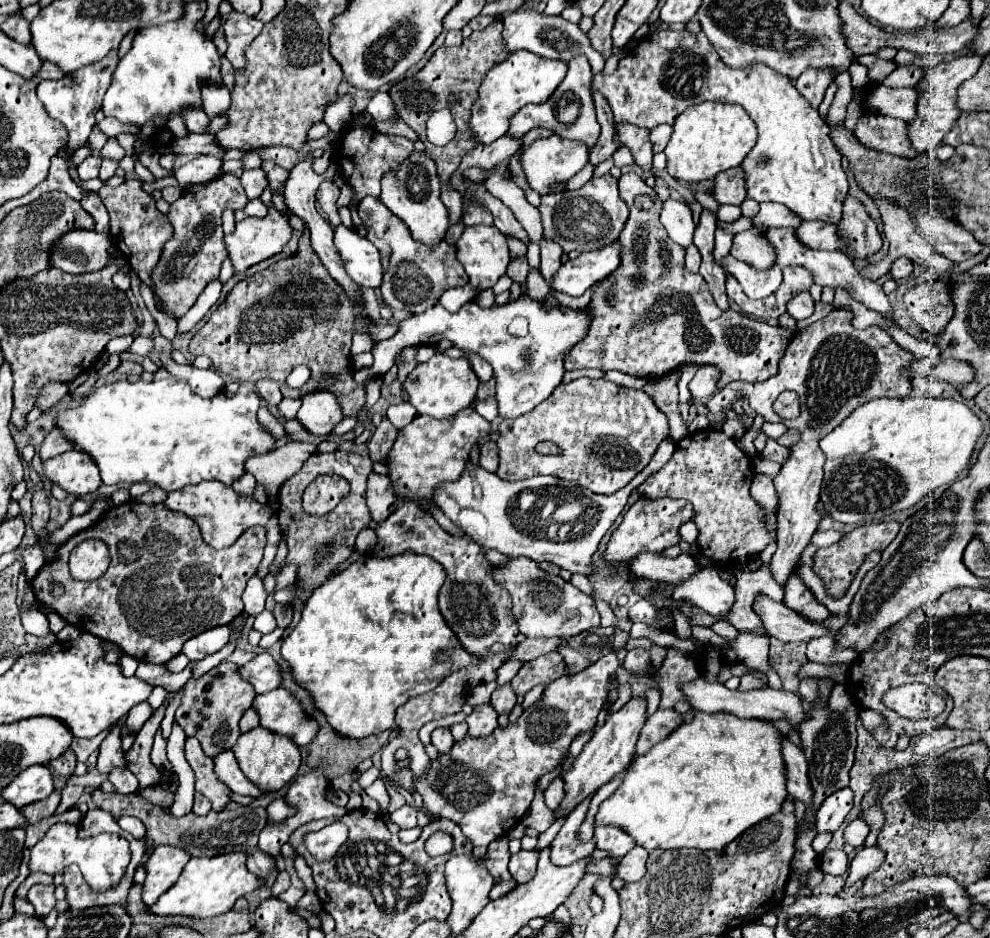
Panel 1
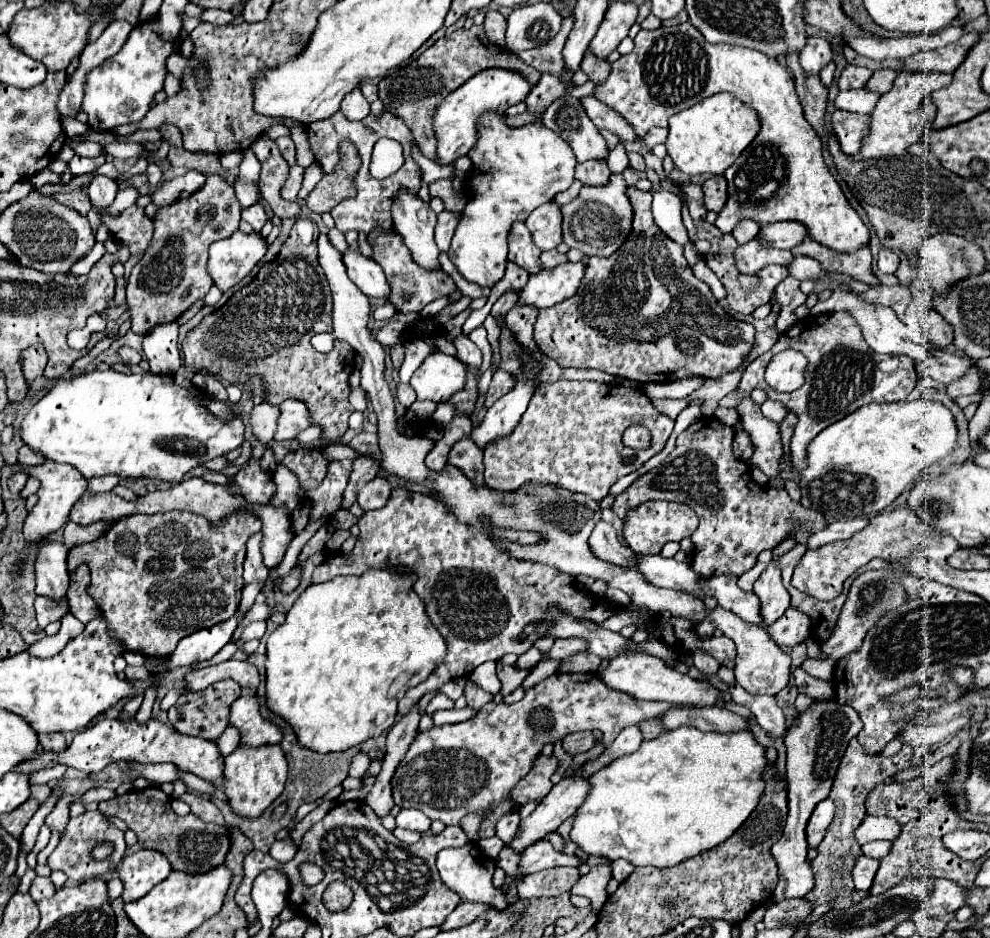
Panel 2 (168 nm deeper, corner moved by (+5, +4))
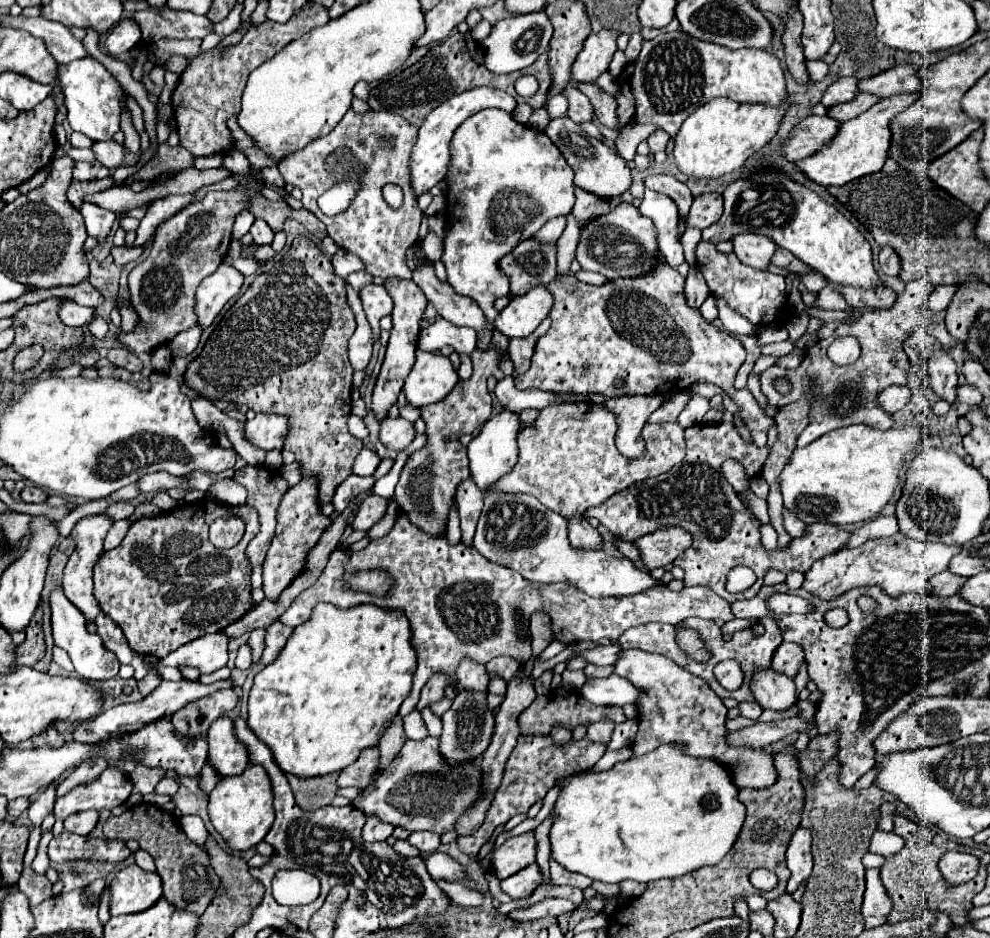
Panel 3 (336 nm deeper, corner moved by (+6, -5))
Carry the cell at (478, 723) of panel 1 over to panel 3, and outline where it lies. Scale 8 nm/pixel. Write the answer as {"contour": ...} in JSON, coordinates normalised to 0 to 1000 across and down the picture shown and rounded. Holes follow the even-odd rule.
{"contour":[[[467,704],[467,710],[463,712],[463,731],[469,738],[493,738],[493,719],[489,714],[489,710],[483,710],[481,706],[475,704]]]}

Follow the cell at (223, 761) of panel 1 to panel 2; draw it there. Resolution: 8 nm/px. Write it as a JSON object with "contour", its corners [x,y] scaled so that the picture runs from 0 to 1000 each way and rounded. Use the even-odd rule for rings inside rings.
{"contour":[[[104,767],[98,769],[94,775],[76,781],[72,794],[64,803],[41,803],[27,811],[23,811],[15,822],[19,824],[35,824],[52,816],[68,816],[80,820],[84,824],[100,824],[114,811],[138,811],[138,813],[175,813],[183,822],[195,824],[207,833],[225,830],[225,807],[221,805],[217,790],[205,790],[201,786],[185,784],[167,773],[161,767],[151,767],[146,771],[122,769],[122,767]]]}

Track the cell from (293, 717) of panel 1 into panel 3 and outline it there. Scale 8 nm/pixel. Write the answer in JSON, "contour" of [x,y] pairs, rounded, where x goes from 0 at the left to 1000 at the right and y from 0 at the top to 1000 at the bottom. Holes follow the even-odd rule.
{"contour":[[[220,765],[220,770],[212,774],[212,783],[208,783],[208,789],[212,795],[210,812],[220,821],[222,827],[242,825],[244,821],[248,821],[248,817],[253,817],[251,795],[240,789],[234,765]]]}

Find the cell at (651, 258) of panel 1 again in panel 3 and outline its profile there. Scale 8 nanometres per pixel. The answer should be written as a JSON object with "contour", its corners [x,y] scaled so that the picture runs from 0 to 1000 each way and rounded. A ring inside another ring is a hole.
{"contour":[[[669,271],[663,273],[663,281],[657,290],[648,292],[648,294],[640,294],[640,296],[622,296],[622,299],[614,299],[612,303],[608,305],[600,305],[600,303],[594,303],[594,301],[586,301],[584,296],[580,294],[568,294],[568,296],[560,296],[560,301],[556,301],[556,311],[560,313],[560,330],[556,333],[556,339],[558,339],[558,348],[556,352],[543,360],[541,365],[541,373],[539,373],[539,380],[537,380],[537,390],[531,399],[527,401],[521,401],[521,414],[525,416],[531,416],[531,414],[543,414],[543,416],[562,416],[562,418],[588,418],[588,420],[594,420],[594,418],[606,418],[606,420],[612,420],[616,424],[622,424],[622,422],[640,422],[640,420],[685,420],[685,418],[691,418],[695,416],[699,409],[703,407],[719,407],[723,412],[727,412],[731,418],[739,420],[741,414],[741,401],[745,397],[745,392],[749,390],[752,382],[754,382],[754,371],[749,369],[749,365],[739,358],[739,356],[733,356],[729,354],[727,350],[723,350],[719,343],[715,343],[705,328],[699,328],[695,326],[693,322],[693,316],[691,316],[691,294],[679,286]],[[624,405],[630,405],[630,412],[622,412]]]}

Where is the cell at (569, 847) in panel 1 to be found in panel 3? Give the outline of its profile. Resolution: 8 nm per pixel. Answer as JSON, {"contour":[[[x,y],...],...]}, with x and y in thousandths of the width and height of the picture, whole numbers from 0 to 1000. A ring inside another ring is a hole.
{"contour":[[[539,919],[539,921],[531,923],[531,925],[527,925],[523,932],[509,936],[505,945],[507,945],[507,949],[511,953],[515,953],[521,959],[521,957],[535,955],[539,951],[539,947],[545,945],[545,942],[547,942],[547,928]]]}

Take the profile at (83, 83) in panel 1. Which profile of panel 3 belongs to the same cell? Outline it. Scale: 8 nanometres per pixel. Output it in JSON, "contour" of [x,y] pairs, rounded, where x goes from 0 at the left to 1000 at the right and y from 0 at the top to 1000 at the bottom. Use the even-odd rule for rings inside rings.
{"contour":[[[125,19],[111,32],[111,36],[105,45],[105,55],[111,60],[129,55],[141,45],[141,38],[143,38],[141,28],[133,19]]]}

